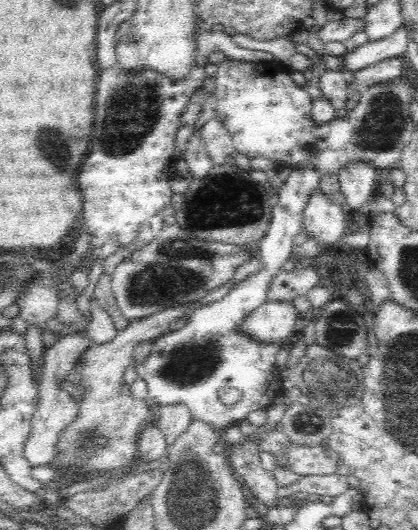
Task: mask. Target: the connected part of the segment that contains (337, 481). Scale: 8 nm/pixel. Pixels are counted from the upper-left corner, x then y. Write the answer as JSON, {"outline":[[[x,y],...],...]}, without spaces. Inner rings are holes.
{"outline":[[[312,475],[301,476],[295,483],[278,487],[278,499],[292,497],[297,492],[307,493],[308,496],[316,494],[318,496],[329,496],[336,498],[346,492],[350,486],[347,477],[338,475]]]}

